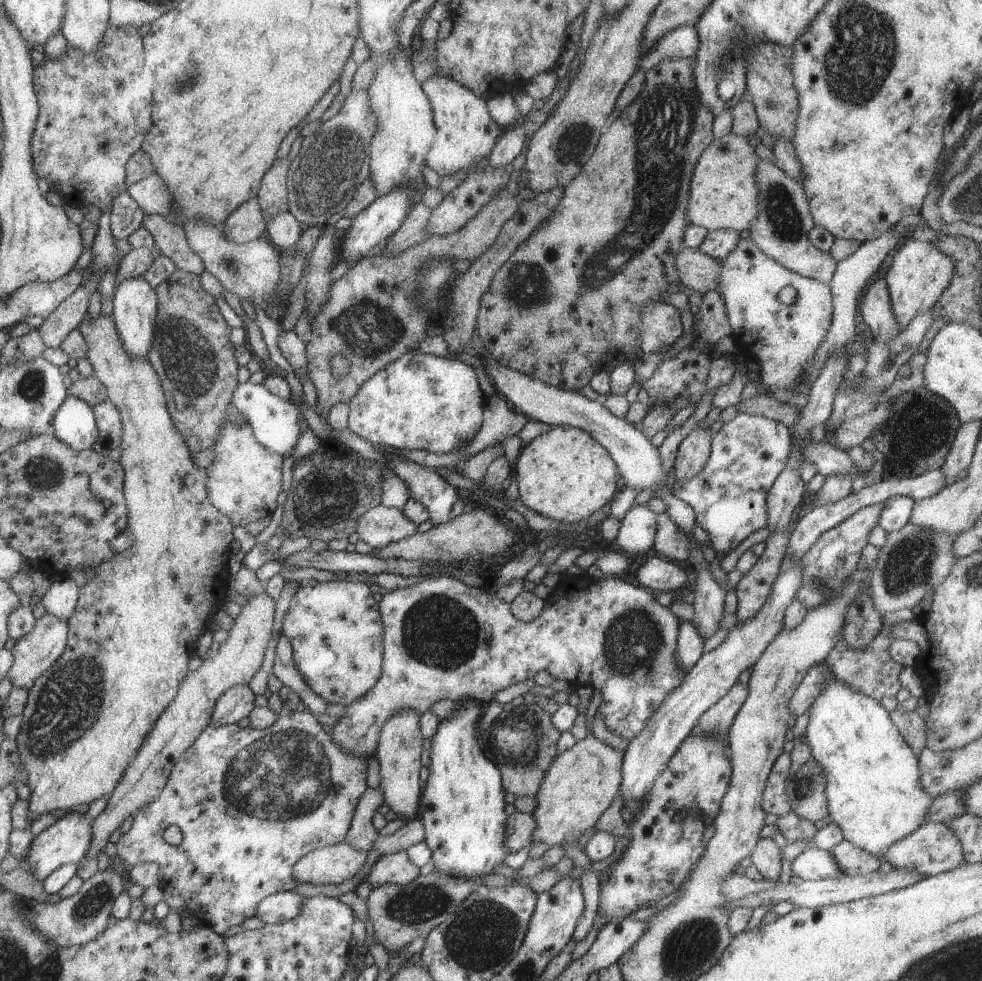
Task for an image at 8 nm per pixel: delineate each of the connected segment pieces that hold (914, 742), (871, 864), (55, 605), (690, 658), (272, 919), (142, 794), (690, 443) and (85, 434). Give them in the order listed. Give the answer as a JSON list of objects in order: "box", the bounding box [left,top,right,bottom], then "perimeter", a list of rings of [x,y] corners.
[{"box":[889,705,927,756],"perimeter":[[[900,705],[896,710],[889,712],[890,719],[902,739],[912,748],[916,756],[927,747],[927,734],[925,721],[916,711],[907,711]]]},{"box":[829,840,881,877],"perimeter":[[[843,840],[829,852],[834,856],[834,860],[840,866],[840,870],[846,872],[847,877],[874,874],[881,865],[880,860],[876,856],[868,854],[862,848],[857,848],[849,841]]]},{"box":[41,576,79,621],"perimeter":[[[68,576],[53,577],[49,592],[42,598],[41,602],[46,613],[68,621],[74,612],[79,596],[79,587],[74,580]]]},{"box":[673,620,705,673],"perimeter":[[[679,620],[677,648],[673,652],[677,666],[688,673],[700,656],[704,654],[705,639],[698,634],[698,630],[688,620]]]},{"box":[255,891,304,926],"perimeter":[[[292,891],[268,896],[256,906],[255,916],[258,916],[264,924],[278,926],[298,916],[304,898]]]},{"box":[88,592,275,858],"perimeter":[[[266,592],[250,596],[248,602],[240,608],[238,618],[228,631],[227,639],[220,644],[216,656],[204,660],[198,670],[187,675],[178,697],[168,706],[167,711],[160,714],[159,721],[123,774],[119,786],[112,790],[106,809],[92,822],[92,844],[88,858],[96,858],[98,852],[106,848],[112,832],[116,832],[128,816],[136,814],[140,808],[160,796],[176,762],[180,761],[207,729],[219,699],[236,684],[249,685],[254,674],[260,670],[264,652],[268,648],[268,642],[272,640],[272,626],[275,626],[274,600]]]},{"box":[674,427,711,478],"perimeter":[[[696,427],[688,436],[680,442],[676,463],[674,464],[674,476],[676,478],[694,478],[710,457],[711,432],[709,429]]]},{"box":[52,397,99,451],"perimeter":[[[76,397],[67,401],[56,410],[52,422],[53,436],[62,440],[76,451],[88,450],[99,441],[98,420],[90,404]]]}]

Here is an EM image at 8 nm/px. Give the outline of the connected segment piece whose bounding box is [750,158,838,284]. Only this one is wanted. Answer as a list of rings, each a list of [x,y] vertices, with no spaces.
[[[762,158],[756,169],[756,176],[759,180],[759,213],[756,220],[752,221],[750,239],[764,254],[788,270],[829,284],[835,275],[838,262],[830,252],[821,251],[808,239],[808,232],[815,226],[815,222],[803,186],[776,165]]]

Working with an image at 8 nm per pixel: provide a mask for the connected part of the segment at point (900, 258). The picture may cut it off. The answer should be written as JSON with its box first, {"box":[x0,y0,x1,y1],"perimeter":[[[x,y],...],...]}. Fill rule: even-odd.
{"box":[885,238,955,332],"perimeter":[[[908,238],[892,260],[885,281],[889,288],[889,299],[895,321],[902,332],[916,315],[929,313],[940,295],[951,281],[955,266],[953,260],[937,249],[932,242],[921,242]]]}

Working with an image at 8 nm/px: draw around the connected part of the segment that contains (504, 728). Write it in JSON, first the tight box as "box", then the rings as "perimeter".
{"box":[480,703,561,797],"perimeter":[[[509,703],[504,705],[498,718],[480,736],[480,749],[488,761],[500,770],[505,793],[515,797],[535,796],[538,793],[548,768],[558,755],[556,742],[561,736],[550,716],[536,704],[523,703],[511,707]]]}

